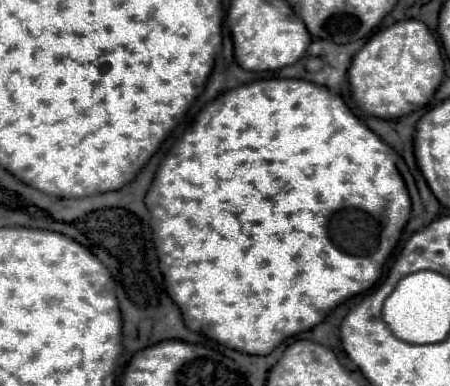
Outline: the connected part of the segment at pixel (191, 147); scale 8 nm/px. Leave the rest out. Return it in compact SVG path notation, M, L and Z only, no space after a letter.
M295 78L257 80L227 90L213 102L209 102L197 114L183 138L177 141L165 160L159 164L155 180L145 196L145 204L149 211L147 232L151 228L157 266L159 261L167 294L183 312L185 326L209 336L223 346L237 346L235 350L245 354L273 352L279 342L311 330L327 316L329 310L333 310L343 300L369 290L379 280L381 266L395 248L401 230L411 214L411 198L401 174L395 168L395 152L373 130L369 130L339 96L333 96L325 86Z

